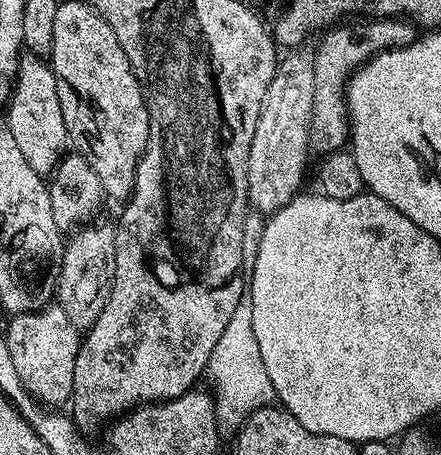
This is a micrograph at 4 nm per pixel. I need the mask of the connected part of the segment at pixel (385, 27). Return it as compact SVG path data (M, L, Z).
M376 19L364 23L361 29L336 29L325 32L316 58L312 61L312 116L310 120L310 141L321 149L324 155L343 150L350 137L350 114L346 108L346 90L353 74L380 53L389 49L404 49L416 40L418 33L403 19Z

